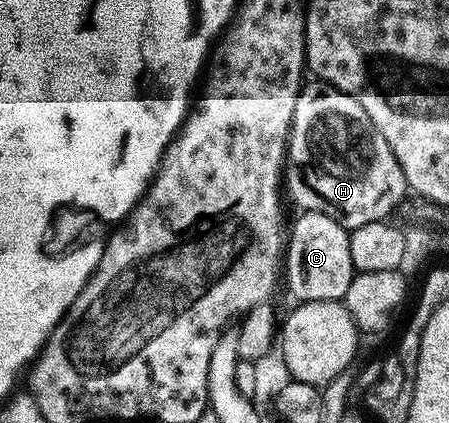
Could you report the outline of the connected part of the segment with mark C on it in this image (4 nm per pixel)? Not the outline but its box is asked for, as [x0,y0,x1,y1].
[282,212,354,301]

